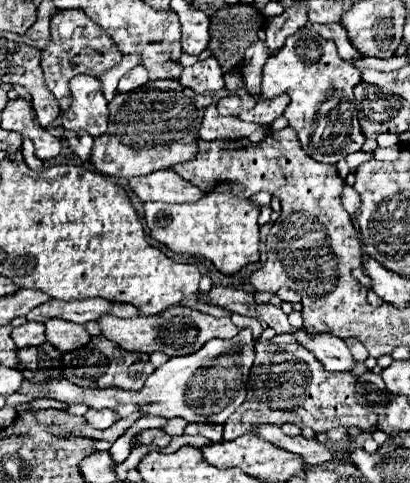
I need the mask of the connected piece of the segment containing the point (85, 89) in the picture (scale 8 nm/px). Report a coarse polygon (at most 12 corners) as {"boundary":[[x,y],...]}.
{"boundary":[[98,78],[70,80],[74,98],[66,130],[98,138],[108,128],[108,102]]}

